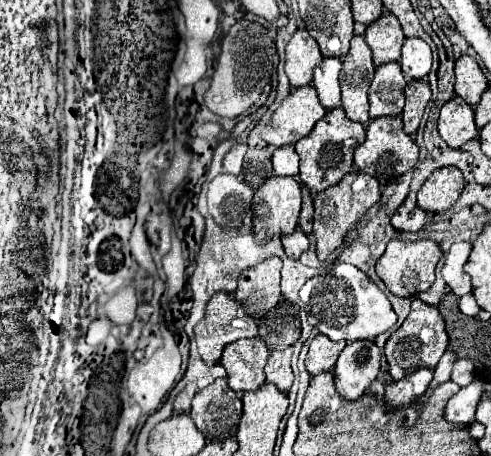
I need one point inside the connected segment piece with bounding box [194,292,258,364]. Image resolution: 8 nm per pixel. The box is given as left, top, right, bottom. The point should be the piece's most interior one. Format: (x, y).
(225, 320)

